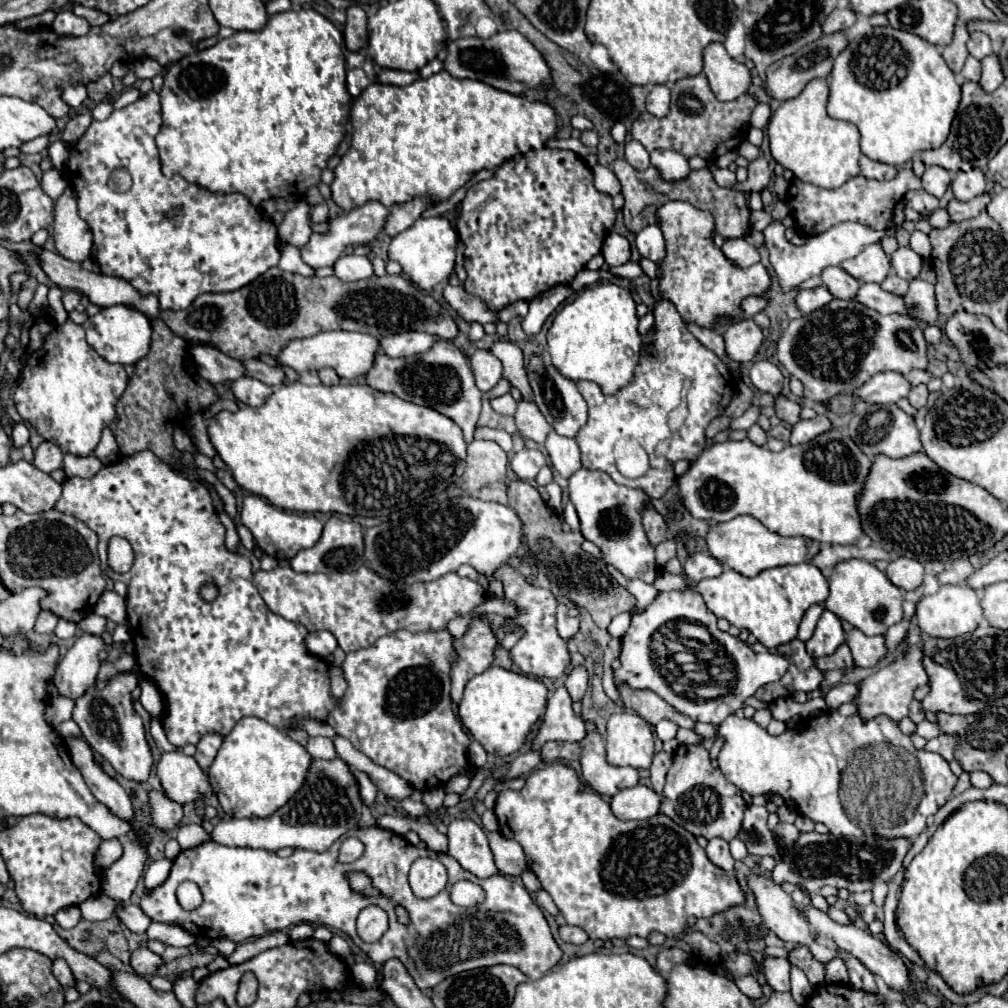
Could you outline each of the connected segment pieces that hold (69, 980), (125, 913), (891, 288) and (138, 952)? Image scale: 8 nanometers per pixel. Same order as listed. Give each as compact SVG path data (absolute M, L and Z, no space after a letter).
M52 960L52 974L58 978L62 986L74 986L72 970L68 968L68 964L64 964L64 960Z
M132 904L122 906L116 910L116 914L120 916L122 924L136 934L144 934L148 930L148 926L152 924L152 918L148 914L144 914L144 910L140 906L132 906Z
M894 272L880 284L884 290L888 290L888 292L894 292L894 294L900 294L900 296L904 296L906 294L906 290L908 290L908 282L904 280L904 278L900 278L900 276L896 276Z
M140 946L132 952L130 958L130 968L138 974L138 976L154 976L158 966L162 964L162 958L154 952L150 952L146 946Z

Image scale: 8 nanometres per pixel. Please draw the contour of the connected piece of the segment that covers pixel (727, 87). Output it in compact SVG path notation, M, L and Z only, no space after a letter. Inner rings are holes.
M708 44L704 50L704 74L710 82L712 92L718 100L736 100L738 96L746 94L750 88L750 70L744 64L738 64L722 44Z

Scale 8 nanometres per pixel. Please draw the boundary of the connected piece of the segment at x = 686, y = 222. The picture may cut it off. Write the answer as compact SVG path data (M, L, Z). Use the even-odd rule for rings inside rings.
M666 202L658 210L658 218L668 252L662 262L658 290L662 298L670 300L676 306L684 322L696 322L702 328L714 328L718 316L734 316L736 320L740 320L740 300L750 294L766 294L770 276L762 264L740 268L712 244L714 218L710 212L696 210L694 206L684 202Z

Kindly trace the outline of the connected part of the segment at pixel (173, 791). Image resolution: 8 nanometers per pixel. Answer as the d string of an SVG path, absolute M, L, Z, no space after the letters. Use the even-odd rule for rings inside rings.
M182 750L162 754L158 762L158 776L164 792L178 804L194 804L200 798L214 794L206 772Z

